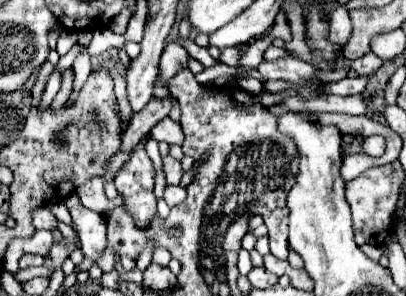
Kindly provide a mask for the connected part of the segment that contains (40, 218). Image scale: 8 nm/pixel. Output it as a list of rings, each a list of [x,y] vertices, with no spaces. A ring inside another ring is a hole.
[[[39,208],[39,210],[35,210],[35,212],[33,212],[33,224],[35,224],[35,228],[39,228],[39,230],[49,230],[49,232],[57,230],[57,226],[59,226],[57,218],[53,216],[53,212],[51,212],[49,208]]]

